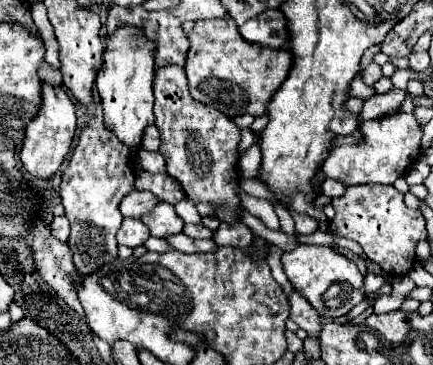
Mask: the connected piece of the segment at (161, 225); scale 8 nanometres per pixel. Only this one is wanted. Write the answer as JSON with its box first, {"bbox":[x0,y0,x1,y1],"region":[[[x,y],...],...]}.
{"bbox":[141,202,185,238],"region":[[[165,202],[157,204],[155,210],[141,220],[151,230],[151,236],[157,236],[157,238],[167,238],[167,236],[179,234],[185,226],[185,222],[179,218],[175,208]]]}

